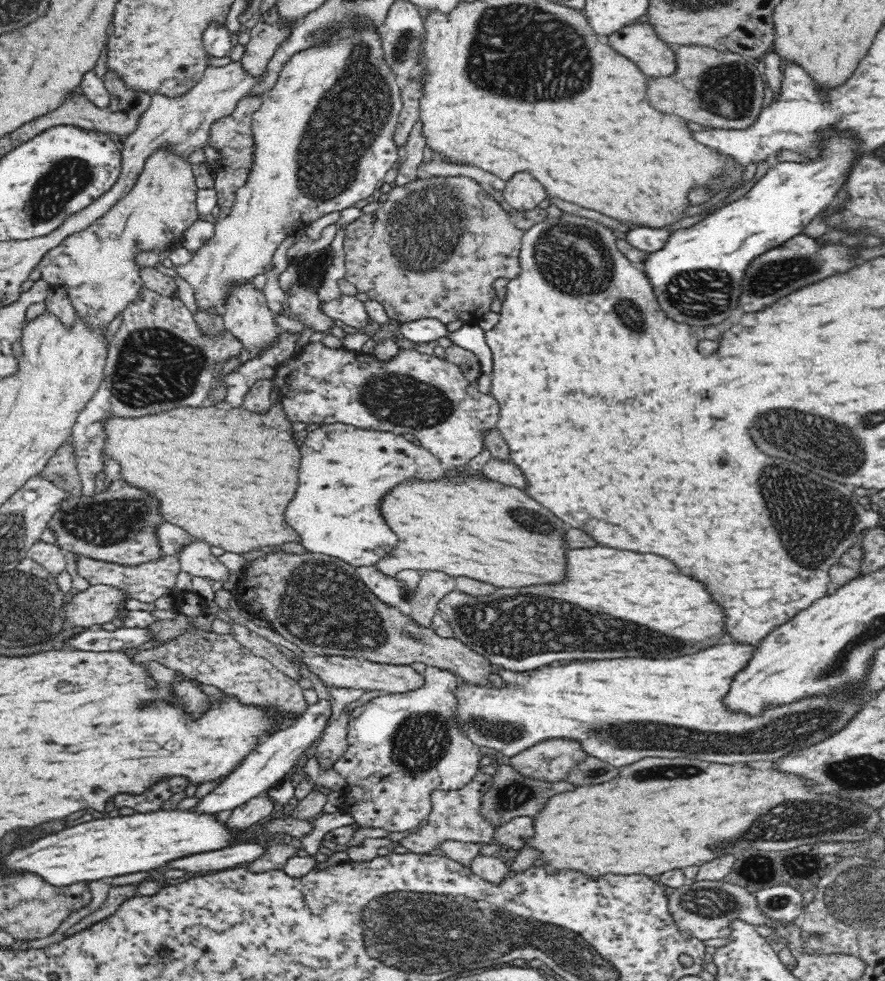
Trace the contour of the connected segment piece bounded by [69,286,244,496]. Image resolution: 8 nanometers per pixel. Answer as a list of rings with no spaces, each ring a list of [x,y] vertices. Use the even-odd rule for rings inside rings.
[[[144,286],[138,292],[138,299],[128,302],[121,315],[122,322],[107,344],[101,385],[78,415],[69,437],[77,473],[81,478],[83,496],[96,493],[95,478],[96,474],[103,470],[104,461],[101,459],[101,451],[106,442],[105,421],[109,417],[144,416],[162,410],[172,410],[174,406],[196,407],[205,404],[208,392],[213,387],[216,364],[232,357],[238,358],[244,347],[242,342],[226,328],[216,334],[206,334],[195,321],[182,298],[165,298]]]

